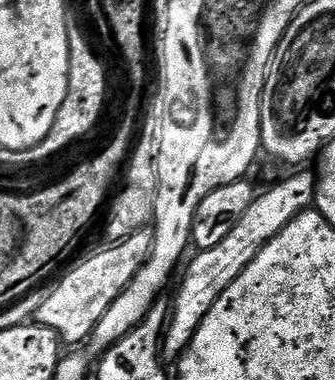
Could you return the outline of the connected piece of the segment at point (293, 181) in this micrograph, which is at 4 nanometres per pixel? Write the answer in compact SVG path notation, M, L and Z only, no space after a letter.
M304 171L289 172L292 174L285 181L270 186L265 193L257 192L250 203L250 211L238 219L238 227L234 227L234 231L230 231L230 235L226 235L218 247L199 250L195 254L197 257L187 262L188 270L186 265L183 270L184 282L176 293L176 305L174 301L168 328L164 331L162 353L165 358L179 358L181 353L188 350L188 344L194 339L202 319L206 319L210 307L214 307L218 295L222 295L222 291L226 291L226 287L230 287L230 283L234 283L234 279L238 279L238 275L242 275L242 271L254 263L254 255L258 255L258 251L262 251L262 247L266 247L266 243L270 243L270 239L274 239L274 235L278 235L286 223L293 221L305 209L313 208L317 174L300 172Z

